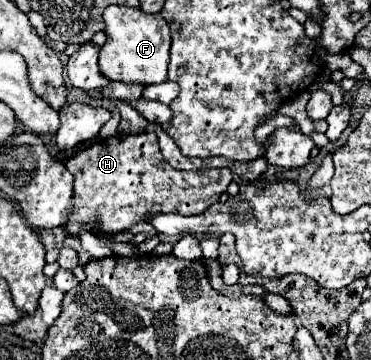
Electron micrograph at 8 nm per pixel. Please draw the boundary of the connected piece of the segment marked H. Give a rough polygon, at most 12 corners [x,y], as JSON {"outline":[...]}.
{"outline":[[153,132],[115,134],[63,164],[71,236],[201,214],[229,168],[171,168]]}

